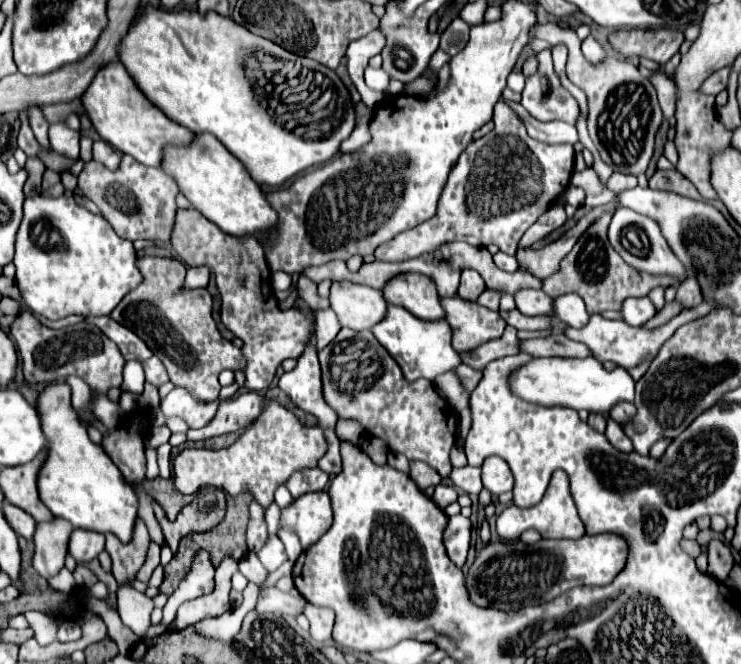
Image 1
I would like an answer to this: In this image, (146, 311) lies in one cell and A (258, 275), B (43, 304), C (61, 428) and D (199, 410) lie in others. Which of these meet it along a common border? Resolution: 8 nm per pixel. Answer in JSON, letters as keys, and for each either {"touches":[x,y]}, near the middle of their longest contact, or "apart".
{"A":{"touches":[243,358]},"B":{"touches":[133,289]},"C":"apart","D":{"touches":[194,396]}}

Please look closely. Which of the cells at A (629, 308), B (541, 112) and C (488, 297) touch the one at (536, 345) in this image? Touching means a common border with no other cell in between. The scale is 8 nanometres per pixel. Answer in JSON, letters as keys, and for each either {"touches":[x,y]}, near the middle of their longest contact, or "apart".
{"A":"apart","B":"apart","C":"apart"}

